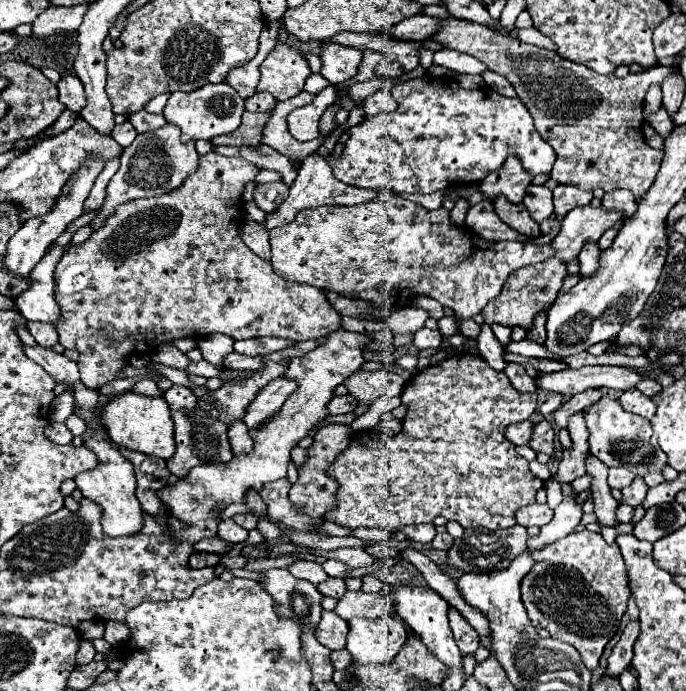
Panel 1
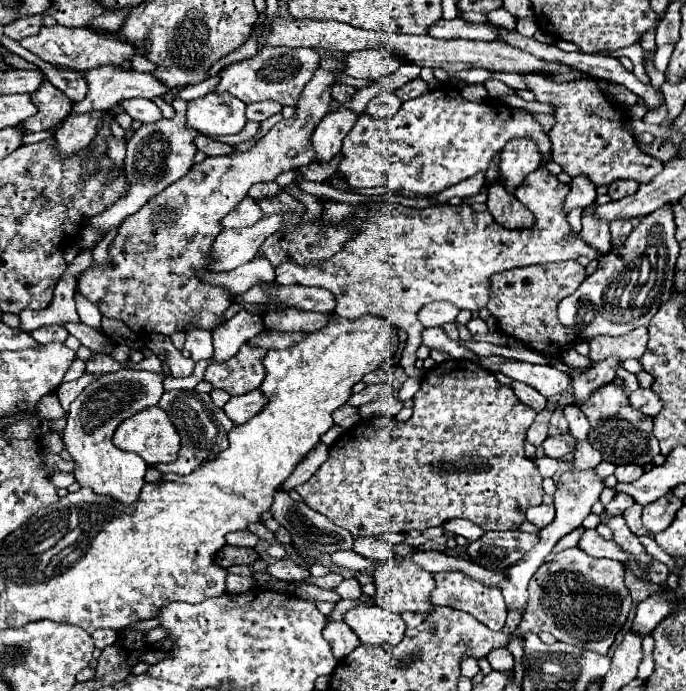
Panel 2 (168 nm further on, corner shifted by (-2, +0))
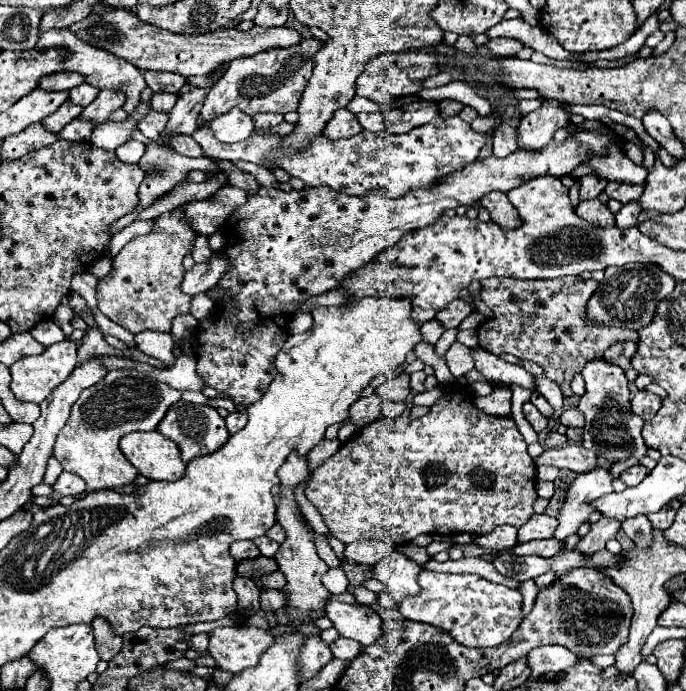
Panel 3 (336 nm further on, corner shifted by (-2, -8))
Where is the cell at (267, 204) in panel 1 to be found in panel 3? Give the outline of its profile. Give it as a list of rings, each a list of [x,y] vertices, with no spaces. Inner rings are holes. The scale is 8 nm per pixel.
[[[220,160],[218,166],[220,166],[220,170],[228,172],[228,182],[230,182],[232,186],[238,186],[238,188],[246,190],[246,194],[256,194],[256,192],[260,190],[260,184],[256,182],[256,178],[254,178],[252,174],[234,168],[228,160]]]

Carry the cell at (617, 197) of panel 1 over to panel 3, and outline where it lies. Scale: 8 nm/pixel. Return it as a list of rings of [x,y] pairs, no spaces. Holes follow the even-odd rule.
[[[608,182],[606,186],[606,194],[622,204],[628,204],[628,202],[634,202],[642,196],[644,188],[642,186],[634,186],[634,184],[618,184],[618,182]]]

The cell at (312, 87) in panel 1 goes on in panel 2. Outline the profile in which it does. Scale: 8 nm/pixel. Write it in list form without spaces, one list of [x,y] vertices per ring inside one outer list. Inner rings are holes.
[[[336,84],[336,86],[332,88],[332,96],[334,96],[336,100],[340,100],[340,102],[352,100],[356,92],[358,92],[358,90],[356,90],[354,86],[346,86],[346,84]]]

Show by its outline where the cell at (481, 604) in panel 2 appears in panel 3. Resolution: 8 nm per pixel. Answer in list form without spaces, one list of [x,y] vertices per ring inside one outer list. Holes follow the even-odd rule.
[[[430,570],[420,572],[420,594],[410,596],[400,604],[400,614],[414,622],[426,622],[436,628],[444,628],[452,638],[464,646],[486,648],[498,646],[512,636],[522,622],[520,606],[522,596],[514,588],[488,582],[480,576],[466,574],[438,574]]]

